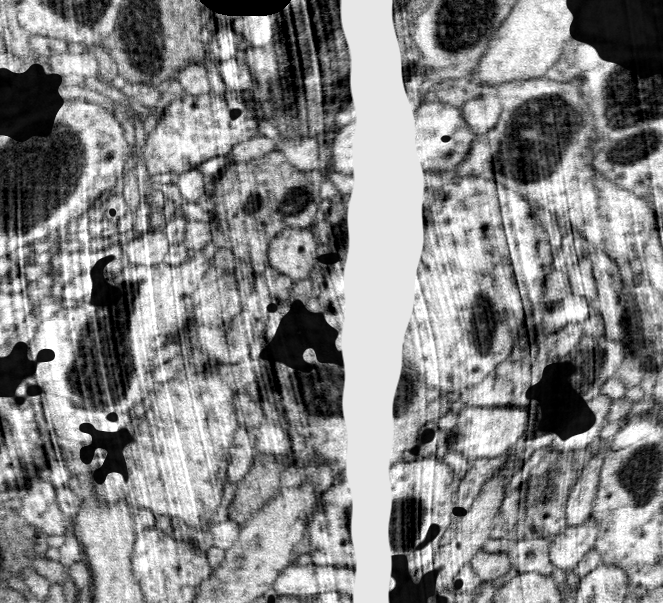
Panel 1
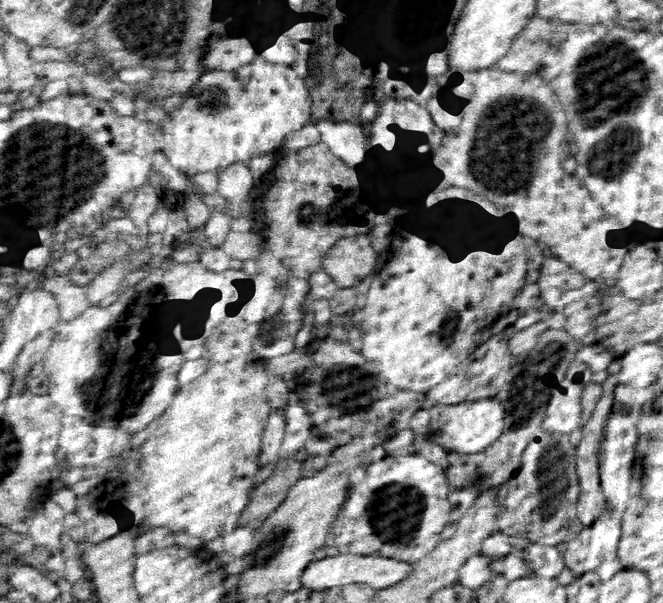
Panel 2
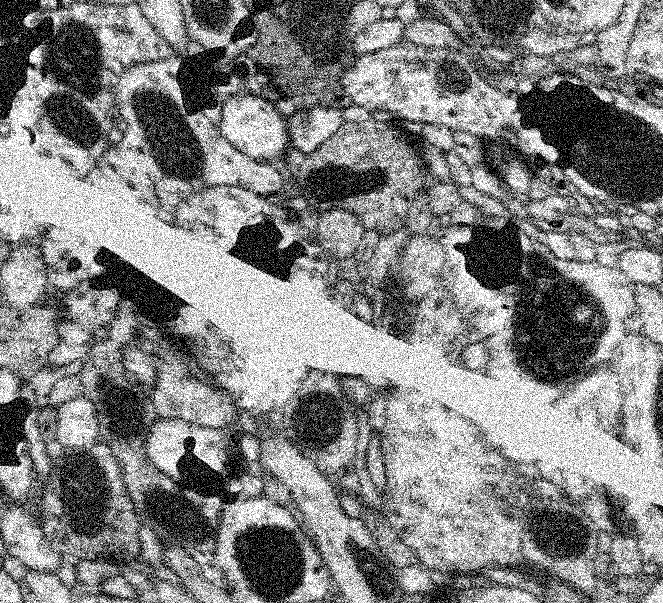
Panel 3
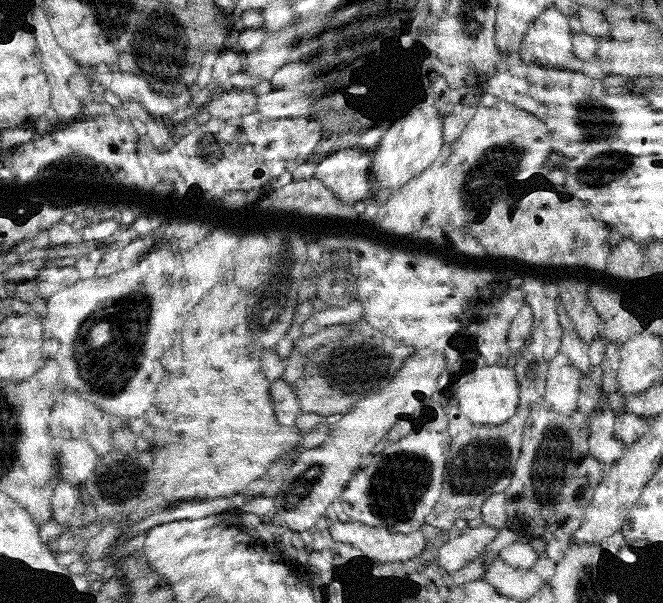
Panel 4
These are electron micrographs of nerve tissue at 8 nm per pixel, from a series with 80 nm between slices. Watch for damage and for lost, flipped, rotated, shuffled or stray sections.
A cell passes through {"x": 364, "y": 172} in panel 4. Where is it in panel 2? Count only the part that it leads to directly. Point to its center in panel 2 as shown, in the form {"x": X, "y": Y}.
{"x": 347, "y": 142}

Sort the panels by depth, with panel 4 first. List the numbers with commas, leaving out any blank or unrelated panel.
4, 3, 2, 1

